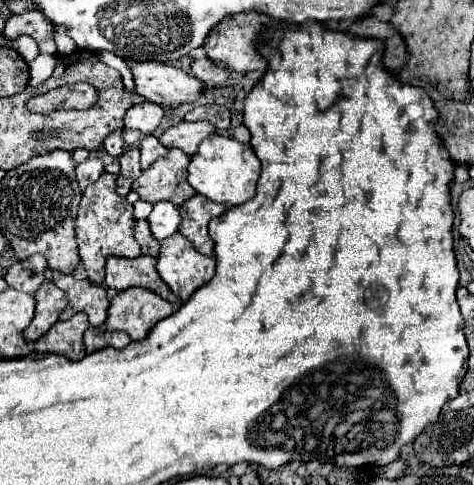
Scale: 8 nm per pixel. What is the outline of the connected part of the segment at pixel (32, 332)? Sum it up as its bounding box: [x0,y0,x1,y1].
[23,281,67,343]

